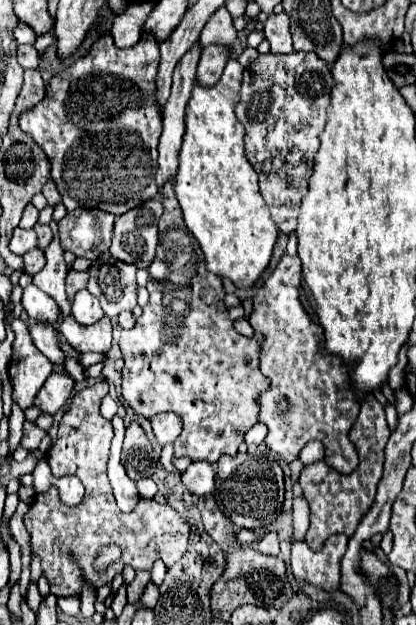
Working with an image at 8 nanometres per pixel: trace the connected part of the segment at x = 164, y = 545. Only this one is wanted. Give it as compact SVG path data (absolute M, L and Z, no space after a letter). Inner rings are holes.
M98 381L90 387L80 389L74 395L70 409L64 413L60 421L58 439L46 455L46 461L54 477L76 475L84 483L86 487L84 501L76 507L66 507L60 501L58 491L54 487L54 491L38 495L36 503L32 503L30 511L24 515L24 525L30 533L32 553L44 557L44 573L50 583L50 591L56 597L80 593L80 585L82 585L80 573L68 561L68 553L74 553L78 557L84 569L84 577L96 587L102 587L104 583L112 581L114 575L124 569L124 565L150 571L156 559L156 553L162 553L166 567L170 567L182 557L188 543L190 525L184 523L172 507L152 499L140 499L136 509L130 513L122 513L116 507L112 487L106 477L110 441L114 437L114 431L112 431L112 425L100 415L100 401L104 399L106 393L108 393L108 383ZM108 545L118 545L122 549L122 559L118 559L116 563L110 563L106 573L100 573L94 569L94 563L96 563L96 557L102 553L102 549Z

